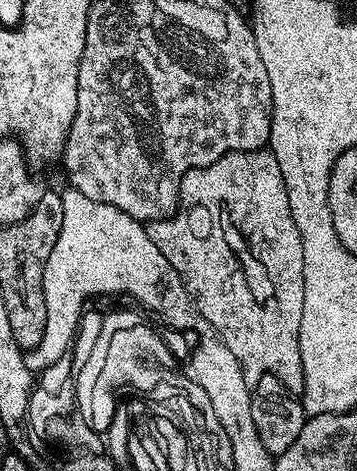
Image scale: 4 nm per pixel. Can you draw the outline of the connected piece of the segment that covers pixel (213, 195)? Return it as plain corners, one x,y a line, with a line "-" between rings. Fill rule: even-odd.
270,149
260,151
233,151
220,161
216,161
207,167
192,169
182,177
182,183
178,186
178,209
169,219
157,219
154,223
145,224
148,237
160,253
176,269
176,273
182,278
182,284
186,287
186,294
194,303
195,309
202,314
204,321
216,332
232,349
232,357
242,367
244,381
251,389
257,388
262,375
271,375
283,383
285,390
291,396
298,397
306,389
306,369
304,366
304,245
300,245
300,232
296,229
296,221
292,221
292,209
288,209
288,193
284,189
284,177
280,177
280,166

